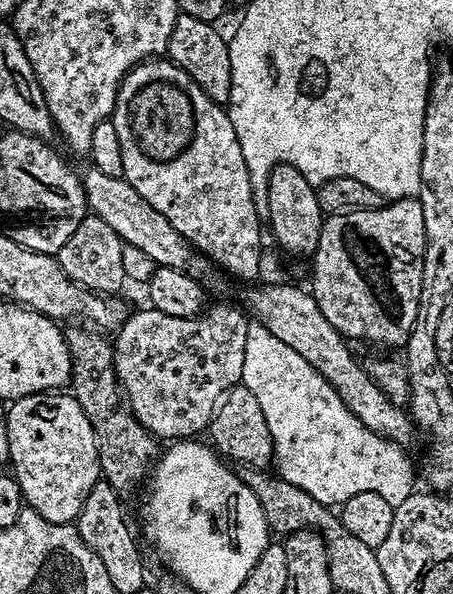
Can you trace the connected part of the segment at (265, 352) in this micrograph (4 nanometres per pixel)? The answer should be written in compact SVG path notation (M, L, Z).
M251 324L247 326L245 336L245 364L243 365L242 385L257 396L257 404L261 404L261 412L265 412L265 424L269 424L269 432L275 445L274 469L279 477L289 484L297 484L313 500L323 506L338 507L349 496L357 496L357 492L377 492L377 496L385 496L391 506L397 507L416 489L417 470L411 467L406 458L404 447L375 434L353 416L353 412L337 396L337 392L322 376L289 344L281 344L273 332L263 326Z

